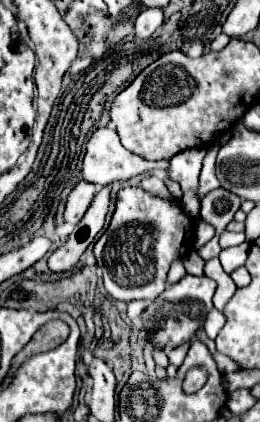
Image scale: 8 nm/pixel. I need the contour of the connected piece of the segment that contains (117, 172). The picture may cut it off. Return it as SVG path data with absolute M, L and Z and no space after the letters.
M99 127L97 131L93 131L93 135L89 137L87 141L87 153L83 157L83 169L81 169L81 175L85 181L93 183L93 185L109 185L109 183L115 183L115 181L121 181L121 179L131 179L135 175L141 175L149 169L167 169L167 161L145 161L133 153L129 153L115 129L109 129L109 127Z

